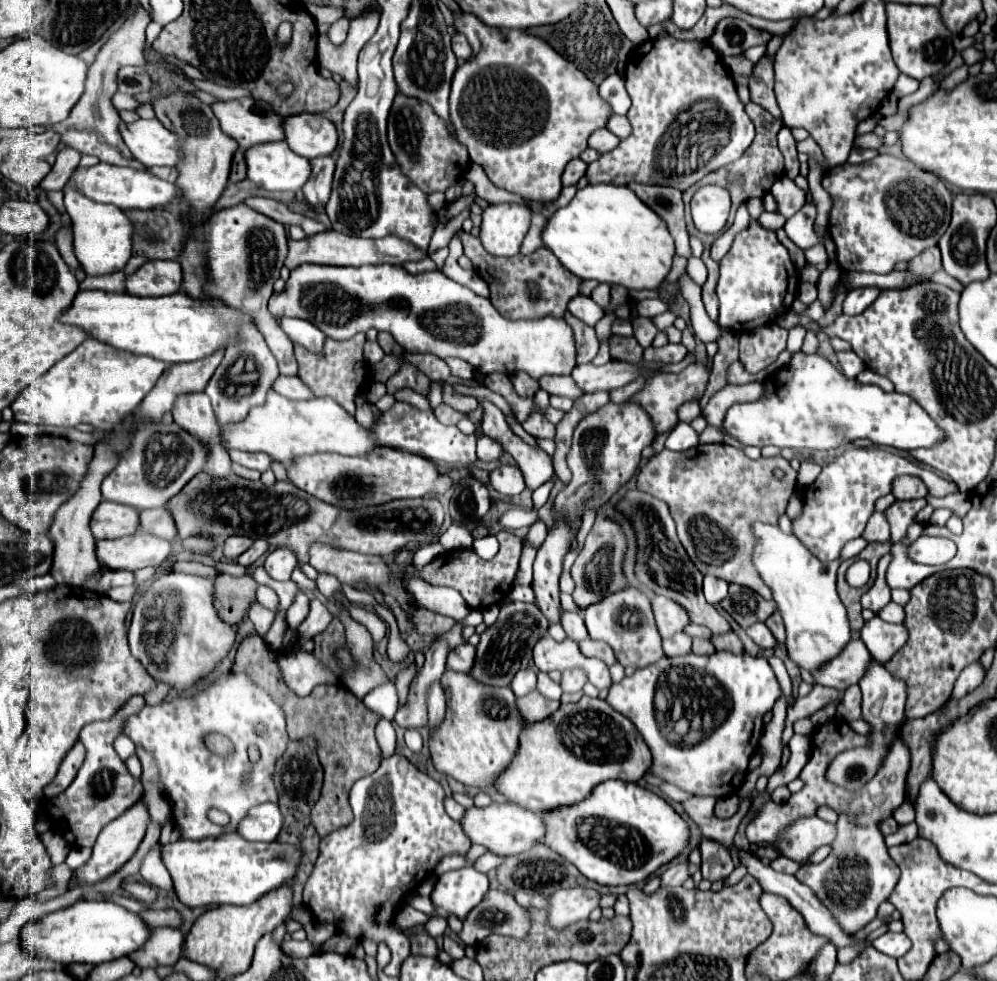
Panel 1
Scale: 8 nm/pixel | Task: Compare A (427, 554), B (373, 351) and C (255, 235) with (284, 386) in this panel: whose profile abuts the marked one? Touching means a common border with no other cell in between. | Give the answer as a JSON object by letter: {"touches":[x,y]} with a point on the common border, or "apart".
{"A":"apart","B":"apart","C":{"touches":[288,375]}}

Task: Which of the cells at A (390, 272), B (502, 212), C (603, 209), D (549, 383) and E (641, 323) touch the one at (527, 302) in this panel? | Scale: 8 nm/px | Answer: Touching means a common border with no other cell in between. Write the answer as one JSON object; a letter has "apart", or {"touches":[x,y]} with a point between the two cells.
{"A":{"touches":[520,319]},"B":{"touches":[494,254]},"C":{"touches":[561,263]},"D":"apart","E":"apart"}

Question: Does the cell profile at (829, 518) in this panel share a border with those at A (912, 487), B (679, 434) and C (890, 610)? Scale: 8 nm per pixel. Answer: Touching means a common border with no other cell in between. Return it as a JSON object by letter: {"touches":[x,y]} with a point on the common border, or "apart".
{"A":{"touches":[913,476]},"B":"apart","C":"apart"}

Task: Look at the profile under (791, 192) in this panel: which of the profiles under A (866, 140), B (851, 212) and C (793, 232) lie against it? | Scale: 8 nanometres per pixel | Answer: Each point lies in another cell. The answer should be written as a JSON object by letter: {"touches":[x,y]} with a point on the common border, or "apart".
{"A":"apart","B":"apart","C":{"touches":[798,210]}}

